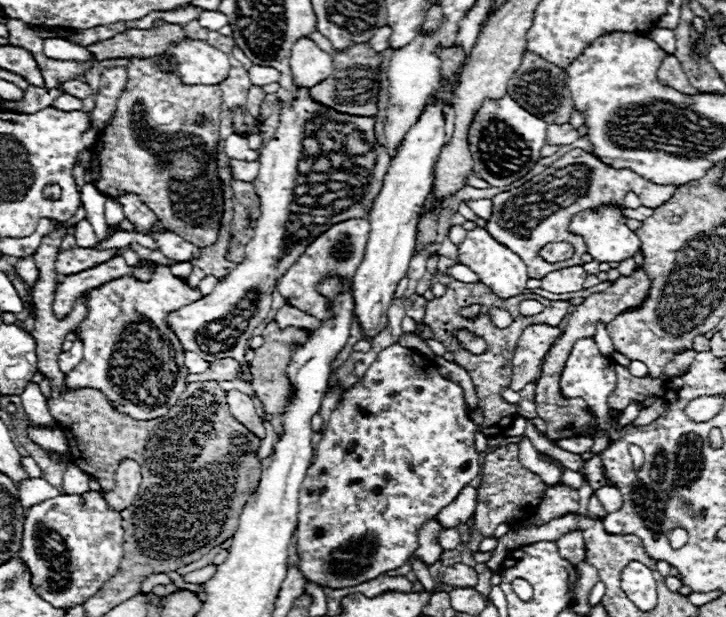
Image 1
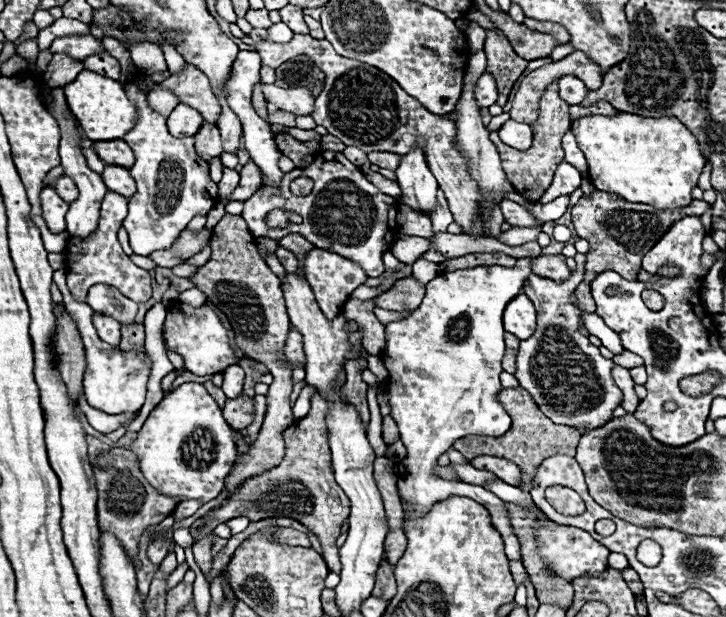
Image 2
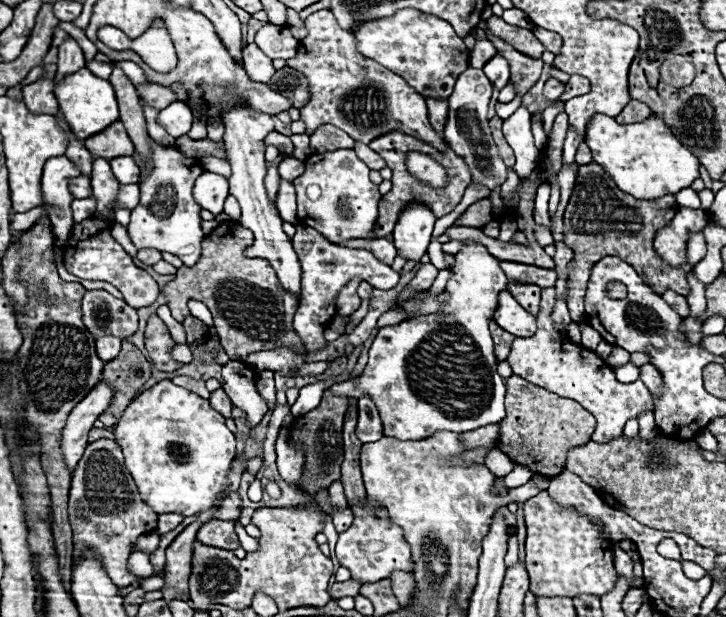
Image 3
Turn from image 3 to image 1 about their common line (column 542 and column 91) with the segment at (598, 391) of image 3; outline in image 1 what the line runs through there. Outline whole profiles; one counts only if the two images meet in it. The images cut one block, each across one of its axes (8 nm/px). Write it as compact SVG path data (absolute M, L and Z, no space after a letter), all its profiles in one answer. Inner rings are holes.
M160 266L148 284L140 284L136 278L128 276L116 278L86 292L84 302L88 308L88 316L80 324L84 358L74 370L66 374L66 386L102 390L108 402L118 412L134 420L154 420L166 416L170 406L180 400L180 394L188 386L188 370L184 368L184 346L168 328L166 316L168 312L192 304L200 298L202 292L198 288L190 288L182 278L174 276L168 266ZM140 322L150 322L150 328L128 328L128 324L138 326Z

